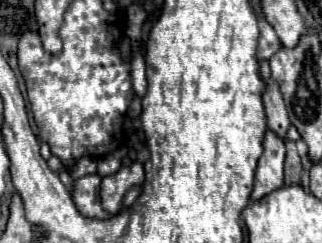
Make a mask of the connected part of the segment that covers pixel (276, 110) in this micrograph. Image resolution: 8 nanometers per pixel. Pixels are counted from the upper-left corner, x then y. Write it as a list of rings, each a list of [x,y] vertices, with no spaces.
[[[267,83],[267,91],[263,95],[263,105],[265,105],[265,113],[267,113],[267,127],[277,137],[285,139],[287,129],[291,127],[291,123],[289,123],[287,109],[285,109],[285,103],[281,99],[277,83]]]

